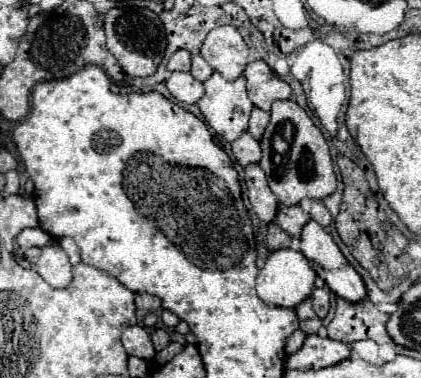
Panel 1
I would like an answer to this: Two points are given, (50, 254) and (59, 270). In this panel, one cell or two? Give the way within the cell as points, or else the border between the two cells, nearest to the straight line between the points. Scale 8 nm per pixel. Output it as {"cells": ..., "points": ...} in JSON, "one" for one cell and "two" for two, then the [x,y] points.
{"cells":"one","points":[[53,262]]}

